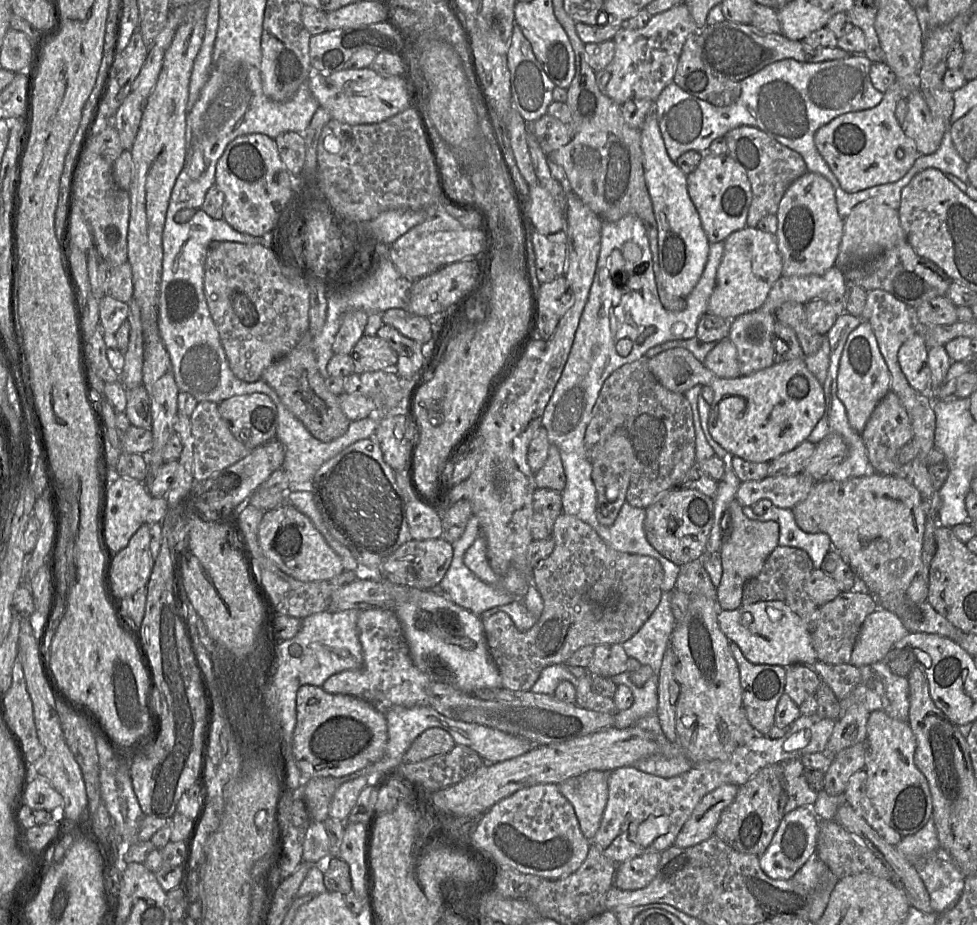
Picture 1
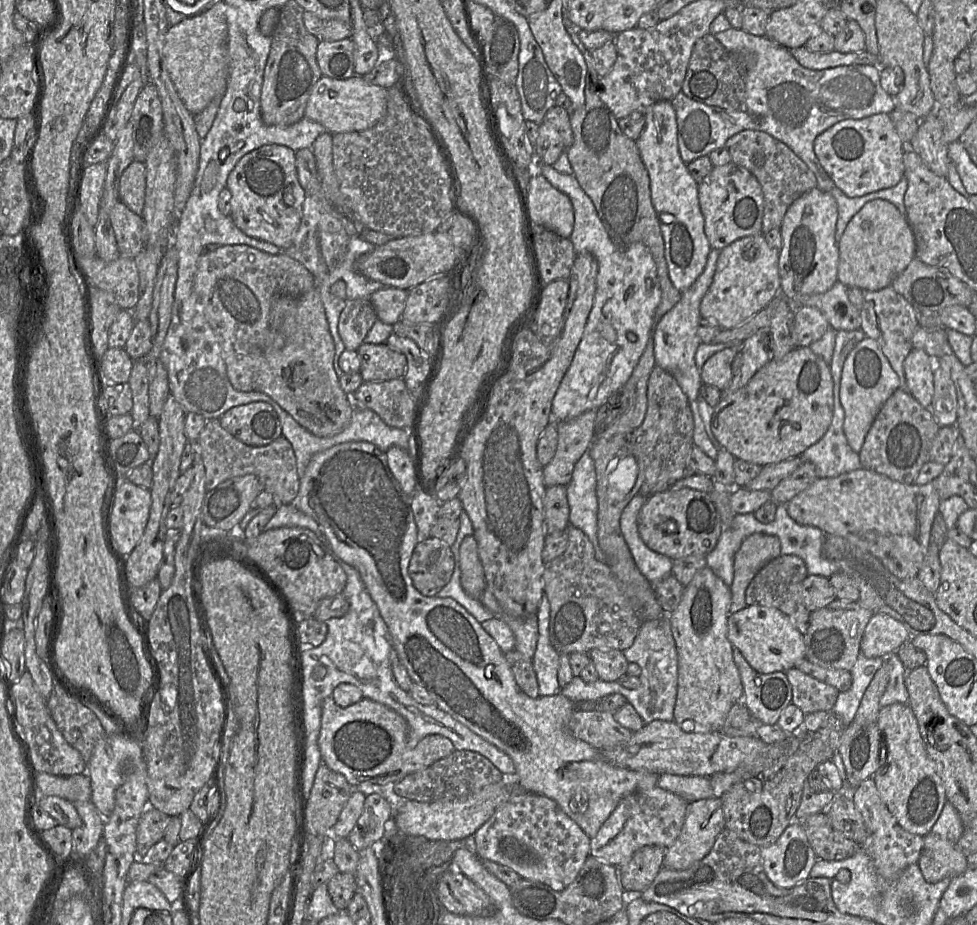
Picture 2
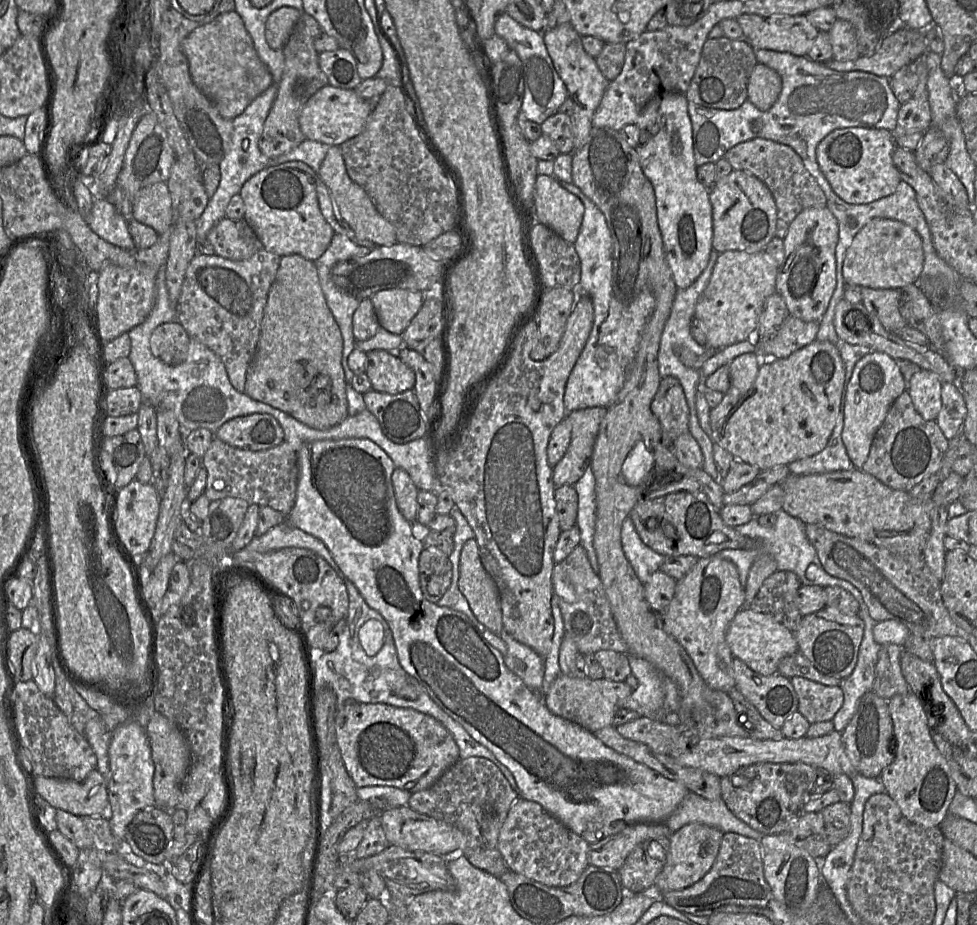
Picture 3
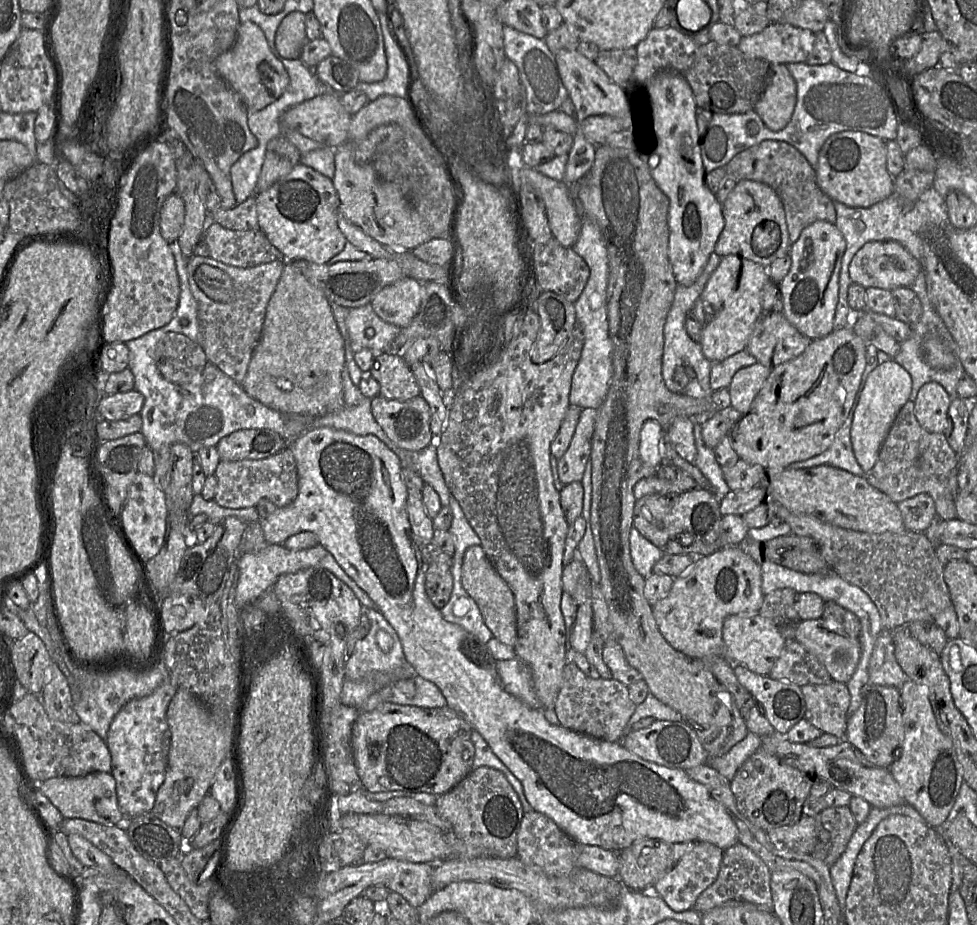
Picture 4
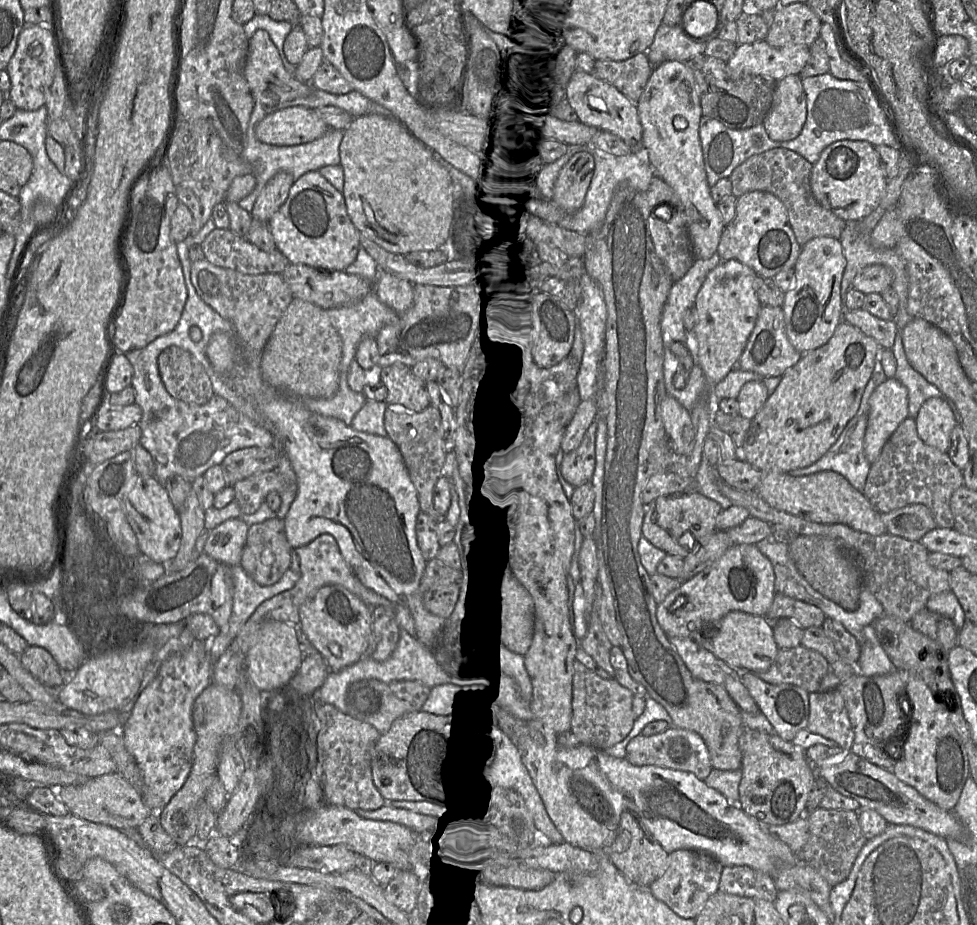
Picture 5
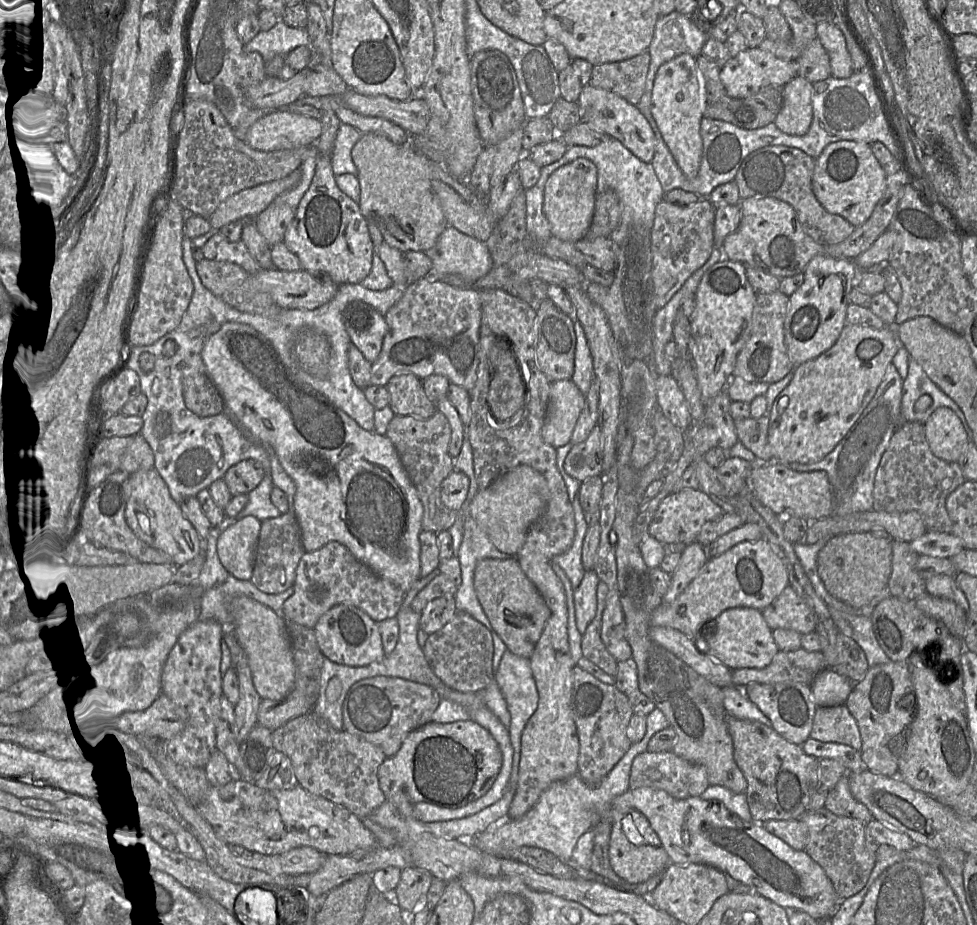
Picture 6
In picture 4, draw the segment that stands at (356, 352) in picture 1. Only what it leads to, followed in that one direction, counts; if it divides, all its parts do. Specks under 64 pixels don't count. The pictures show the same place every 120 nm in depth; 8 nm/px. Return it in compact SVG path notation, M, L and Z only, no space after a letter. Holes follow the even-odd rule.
M375 353L370 375L380 385L380 395L389 400L407 401L421 394L420 386L402 354Z

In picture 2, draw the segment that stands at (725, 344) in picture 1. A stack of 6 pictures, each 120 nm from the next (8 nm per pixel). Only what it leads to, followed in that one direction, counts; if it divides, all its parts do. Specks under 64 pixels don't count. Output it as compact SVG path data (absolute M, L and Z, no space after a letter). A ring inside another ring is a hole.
M730 346L713 354L700 368L702 383L726 390L733 378L732 363L737 353L737 346Z

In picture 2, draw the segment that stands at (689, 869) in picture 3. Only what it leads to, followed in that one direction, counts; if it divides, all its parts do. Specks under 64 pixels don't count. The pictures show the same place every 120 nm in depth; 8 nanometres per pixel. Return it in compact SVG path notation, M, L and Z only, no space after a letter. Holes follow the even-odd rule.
M721 797L701 799L689 803L684 824L675 842L666 849L664 867L684 870L703 859L711 850L717 836L725 829Z

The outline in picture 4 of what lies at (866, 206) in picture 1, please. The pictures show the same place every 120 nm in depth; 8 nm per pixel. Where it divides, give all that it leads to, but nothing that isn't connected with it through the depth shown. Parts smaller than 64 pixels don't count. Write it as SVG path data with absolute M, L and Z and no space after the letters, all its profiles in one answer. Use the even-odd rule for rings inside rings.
M872 241L864 244L849 266L849 275L854 284L890 291L899 287L910 287L921 271L921 262L896 241Z

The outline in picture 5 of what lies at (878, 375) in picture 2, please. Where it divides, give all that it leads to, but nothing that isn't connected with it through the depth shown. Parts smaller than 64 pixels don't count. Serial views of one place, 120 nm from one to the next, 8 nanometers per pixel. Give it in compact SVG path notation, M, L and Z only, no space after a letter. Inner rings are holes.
M887 378L877 386L869 399L868 422L864 437L864 454L869 463L875 463L882 449L898 426L908 417L908 390L896 378Z

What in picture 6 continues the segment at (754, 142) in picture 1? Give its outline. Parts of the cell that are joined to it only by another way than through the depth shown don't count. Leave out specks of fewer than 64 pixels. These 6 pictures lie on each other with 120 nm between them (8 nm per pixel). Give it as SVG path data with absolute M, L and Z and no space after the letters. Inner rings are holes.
M769 146L749 154L740 165L734 182L742 199L773 197L788 203L795 211L803 230L818 244L840 244L855 227L843 217L828 213L812 190L815 160L802 150L788 146Z

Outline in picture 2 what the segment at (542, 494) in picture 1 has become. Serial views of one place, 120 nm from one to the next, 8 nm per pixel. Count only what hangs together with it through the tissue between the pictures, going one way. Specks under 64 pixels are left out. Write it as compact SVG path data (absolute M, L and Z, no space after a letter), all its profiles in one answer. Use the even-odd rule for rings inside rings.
M566 486L546 487L544 496L544 527L546 534L565 531L569 525Z

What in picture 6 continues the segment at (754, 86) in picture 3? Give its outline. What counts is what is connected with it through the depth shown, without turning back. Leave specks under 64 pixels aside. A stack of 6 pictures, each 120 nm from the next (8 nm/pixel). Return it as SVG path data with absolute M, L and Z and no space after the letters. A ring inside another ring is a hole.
M797 75L783 88L783 105L774 124L785 134L803 136L813 119L813 84Z

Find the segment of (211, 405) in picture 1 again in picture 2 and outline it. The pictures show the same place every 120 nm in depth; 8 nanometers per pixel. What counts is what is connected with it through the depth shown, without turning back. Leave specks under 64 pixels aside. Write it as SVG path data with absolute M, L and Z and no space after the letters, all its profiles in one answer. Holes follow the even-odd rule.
M208 419L198 441L205 468L206 492L225 480L253 474L262 482L263 490L273 495L274 504L292 504L297 497L300 478L296 457L292 445L285 437L281 436L265 446L249 446L224 429L219 419Z

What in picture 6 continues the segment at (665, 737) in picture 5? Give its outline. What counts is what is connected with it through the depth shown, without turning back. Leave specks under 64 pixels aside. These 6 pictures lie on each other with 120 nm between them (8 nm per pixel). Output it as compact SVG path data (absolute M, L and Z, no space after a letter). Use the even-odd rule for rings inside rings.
M673 751L650 752L638 754L631 765L630 788L651 787L665 791L677 799L701 796L709 786L707 774L703 766L689 762Z

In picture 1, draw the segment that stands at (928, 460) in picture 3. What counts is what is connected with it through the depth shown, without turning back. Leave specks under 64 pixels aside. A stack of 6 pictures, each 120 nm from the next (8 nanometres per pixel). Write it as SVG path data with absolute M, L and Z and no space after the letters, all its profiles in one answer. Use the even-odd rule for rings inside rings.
M889 391L879 402L862 432L862 439L875 473L894 475L903 466L897 456L901 448L913 439L913 429L905 407L894 392Z

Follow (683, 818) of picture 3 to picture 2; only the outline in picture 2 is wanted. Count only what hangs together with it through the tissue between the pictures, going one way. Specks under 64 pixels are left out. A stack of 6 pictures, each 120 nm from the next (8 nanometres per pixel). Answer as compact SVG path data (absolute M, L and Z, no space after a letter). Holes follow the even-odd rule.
M660 774L657 783L662 789L680 796L688 803L714 797L708 777Z

